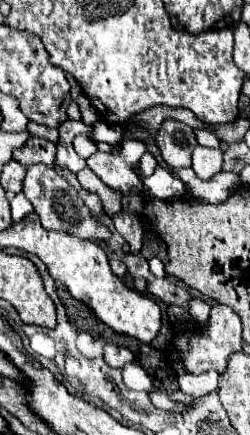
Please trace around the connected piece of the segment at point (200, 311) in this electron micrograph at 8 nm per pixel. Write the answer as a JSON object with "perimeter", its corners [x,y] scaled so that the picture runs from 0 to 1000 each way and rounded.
{"perimeter":[[[768,687],[760,692],[756,722],[784,733],[796,747],[820,747],[836,736],[836,720],[844,706],[796,687]]]}

